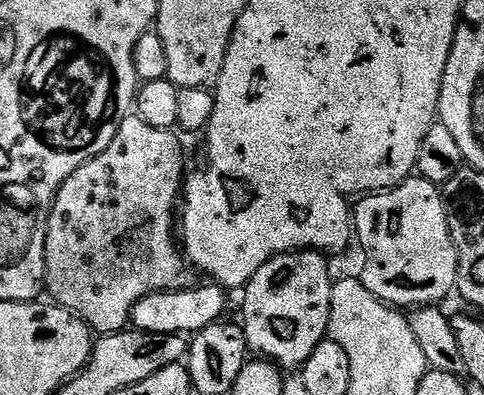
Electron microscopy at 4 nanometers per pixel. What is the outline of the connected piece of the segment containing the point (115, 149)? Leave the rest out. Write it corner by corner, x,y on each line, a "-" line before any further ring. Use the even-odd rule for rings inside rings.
132,113
122,122
116,137
112,137
112,145
108,145
108,149
104,149
104,153
100,153
92,161
80,165
80,169
76,169
76,173
72,173
68,181
64,181
52,205
52,213
46,226
46,287
48,295
50,291
49,298
57,306
68,309
74,315
79,315
90,326
91,332
99,336
113,335
116,331
127,330
134,306
142,298
156,294
158,291
176,291
185,288
191,282
187,260
176,242
176,208
179,206
180,196
184,191
182,143
176,136
174,131
156,129
148,125
148,121
144,121
137,113

